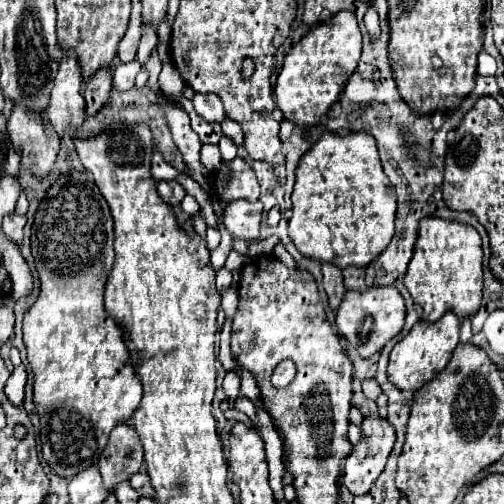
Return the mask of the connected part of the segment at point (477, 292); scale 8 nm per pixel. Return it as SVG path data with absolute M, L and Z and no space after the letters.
M433 216L421 218L405 286L423 308L423 320L427 322L439 320L445 310L453 310L459 318L475 314L483 292L483 248L479 232L465 222L447 222Z

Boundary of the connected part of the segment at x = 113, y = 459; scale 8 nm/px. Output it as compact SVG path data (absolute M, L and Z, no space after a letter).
M119 424L99 458L99 472L103 476L103 484L109 492L125 480L129 480L135 472L139 472L143 464L143 448L141 442L129 424Z

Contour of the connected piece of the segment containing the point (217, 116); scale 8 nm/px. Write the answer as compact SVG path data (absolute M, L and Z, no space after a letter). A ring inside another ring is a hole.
M195 94L193 106L195 106L195 112L207 122L223 122L225 120L225 110L223 110L221 98L217 98L217 94Z

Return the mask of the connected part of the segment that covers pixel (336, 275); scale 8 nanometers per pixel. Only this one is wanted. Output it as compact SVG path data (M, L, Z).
M323 264L323 288L327 292L329 298L329 308L337 310L339 302L345 294L345 286L343 286L343 276L341 270L333 264Z

